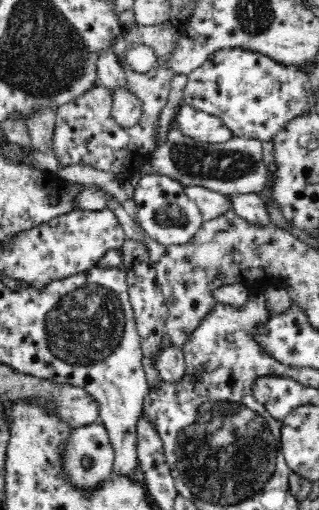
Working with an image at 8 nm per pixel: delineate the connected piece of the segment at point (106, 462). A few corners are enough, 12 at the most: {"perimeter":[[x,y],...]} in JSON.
{"perimeter":[[103,423],[68,429],[59,476],[79,492],[111,478]]}

